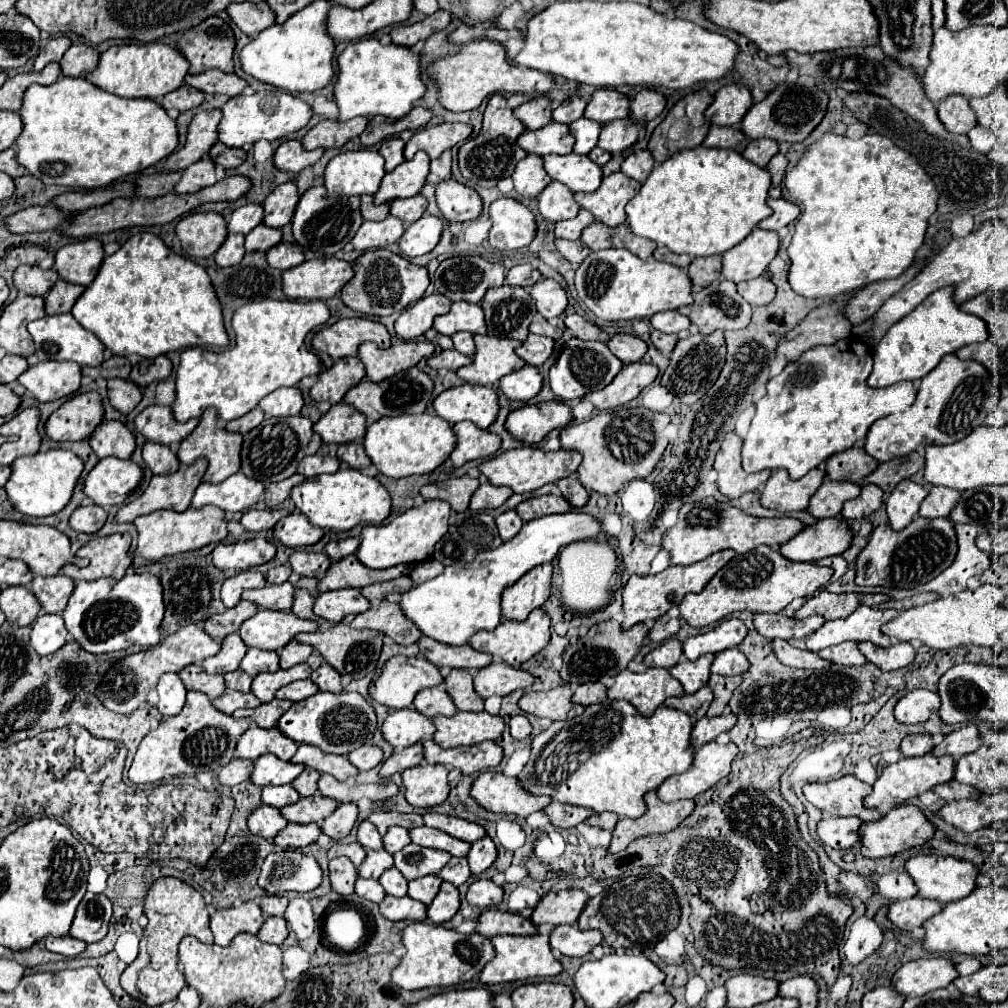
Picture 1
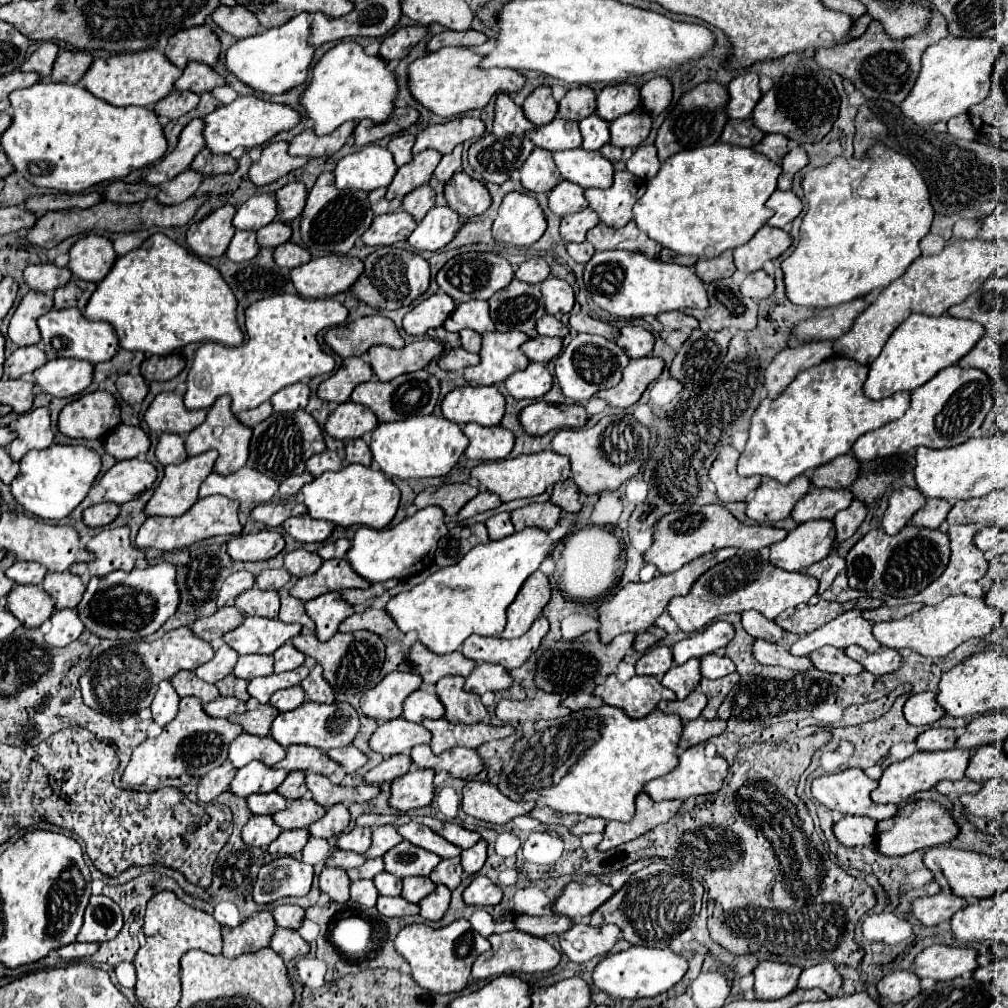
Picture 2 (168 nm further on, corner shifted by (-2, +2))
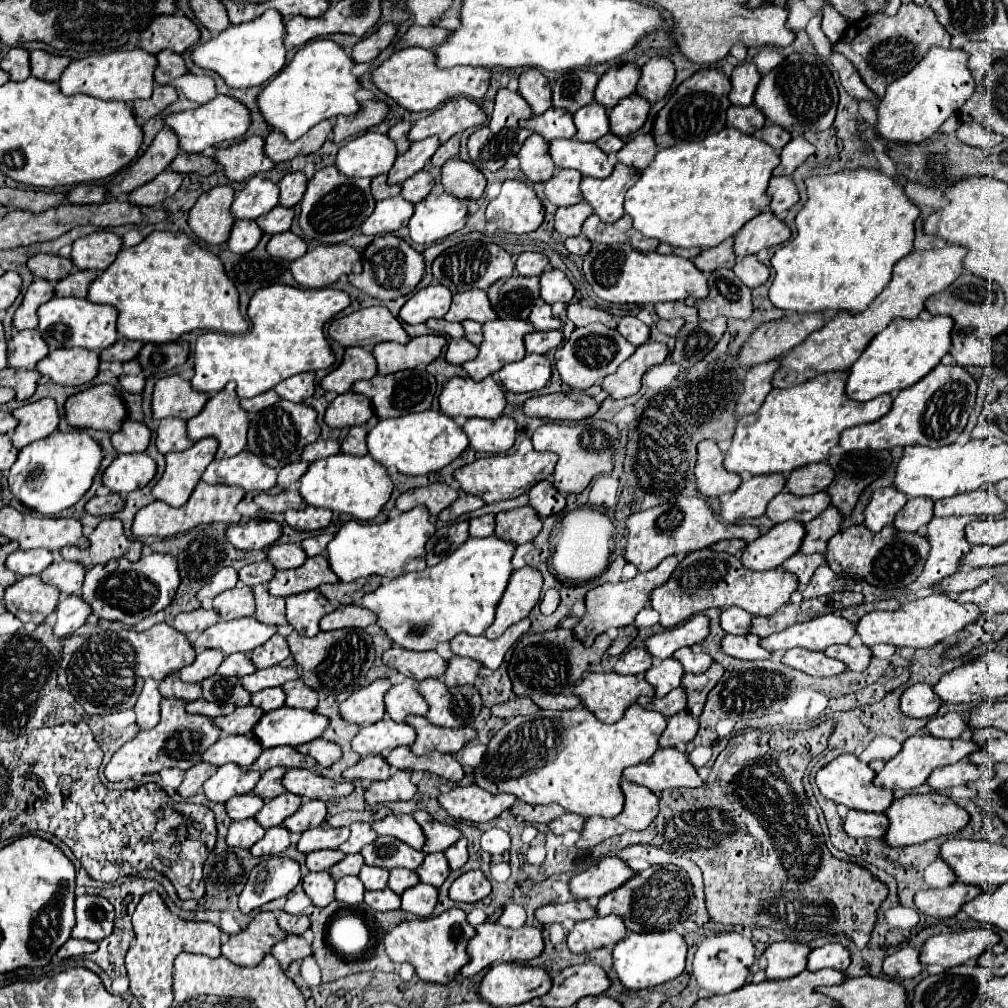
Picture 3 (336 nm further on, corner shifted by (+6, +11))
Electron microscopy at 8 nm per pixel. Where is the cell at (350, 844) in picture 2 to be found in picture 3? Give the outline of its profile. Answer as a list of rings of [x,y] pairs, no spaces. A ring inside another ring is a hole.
[[[319,826],[315,830],[303,832],[303,838],[299,840],[297,848],[301,852],[313,852],[313,850],[325,850],[325,848],[339,848],[349,838],[349,828],[331,828],[331,826]]]

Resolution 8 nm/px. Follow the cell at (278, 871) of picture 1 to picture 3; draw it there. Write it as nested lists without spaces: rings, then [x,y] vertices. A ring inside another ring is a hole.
[[[263,856],[239,896],[239,910],[251,912],[269,900],[287,896],[301,882],[299,862],[283,856]]]

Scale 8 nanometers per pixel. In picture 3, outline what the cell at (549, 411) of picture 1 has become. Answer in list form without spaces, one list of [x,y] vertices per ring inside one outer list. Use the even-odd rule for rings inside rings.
[[[559,392],[547,396],[533,396],[523,404],[523,412],[533,418],[557,420],[557,422],[577,422],[593,416],[599,404],[581,392]]]

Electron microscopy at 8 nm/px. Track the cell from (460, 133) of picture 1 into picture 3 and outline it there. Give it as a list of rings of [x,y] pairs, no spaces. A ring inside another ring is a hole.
[[[455,98],[437,108],[427,118],[421,118],[413,124],[409,140],[417,142],[429,136],[439,136],[441,144],[447,142],[453,134],[459,134],[471,126],[481,126],[485,122],[485,112],[469,98]]]

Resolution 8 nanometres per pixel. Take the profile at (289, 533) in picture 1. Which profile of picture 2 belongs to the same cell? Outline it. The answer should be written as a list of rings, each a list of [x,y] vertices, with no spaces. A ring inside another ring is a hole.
[[[299,515],[299,517],[289,517],[285,523],[283,523],[285,531],[295,537],[297,541],[301,543],[317,543],[317,541],[325,541],[335,525],[331,521],[319,521],[319,519],[313,519],[309,515]]]

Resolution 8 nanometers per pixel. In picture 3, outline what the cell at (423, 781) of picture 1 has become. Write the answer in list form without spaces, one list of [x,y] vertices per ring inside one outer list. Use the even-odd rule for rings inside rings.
[[[397,770],[389,780],[371,782],[365,790],[365,800],[371,806],[395,802],[395,800],[411,800],[417,792],[417,786],[411,782],[409,770]]]

